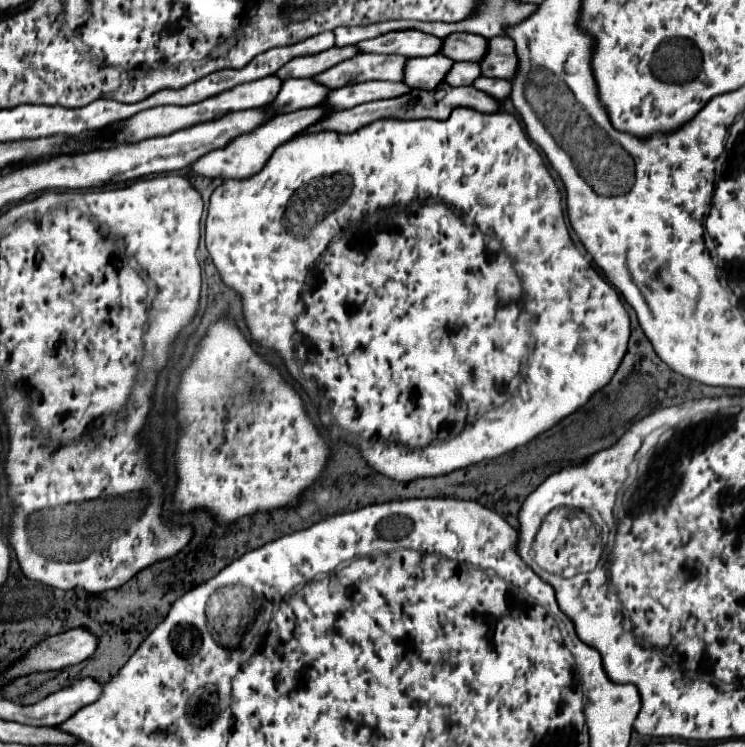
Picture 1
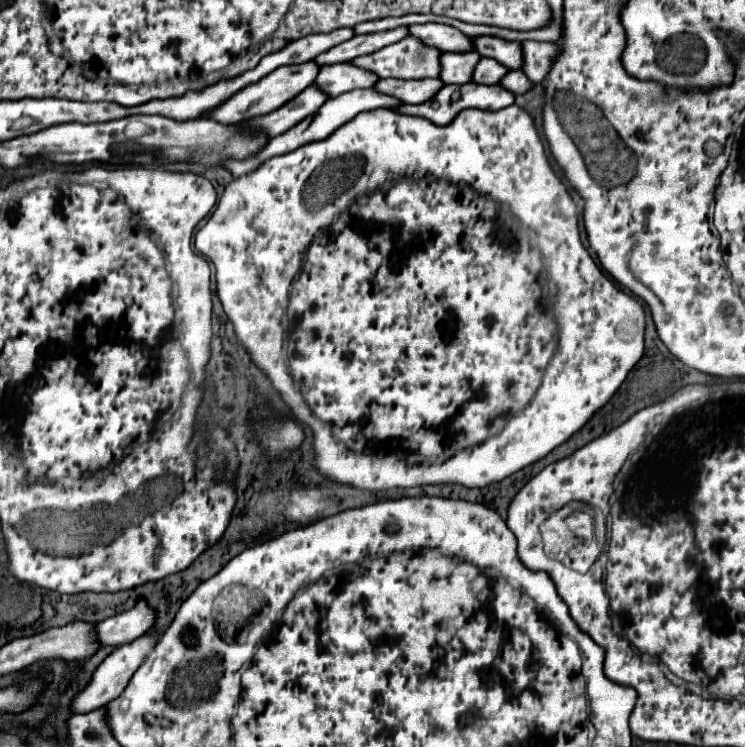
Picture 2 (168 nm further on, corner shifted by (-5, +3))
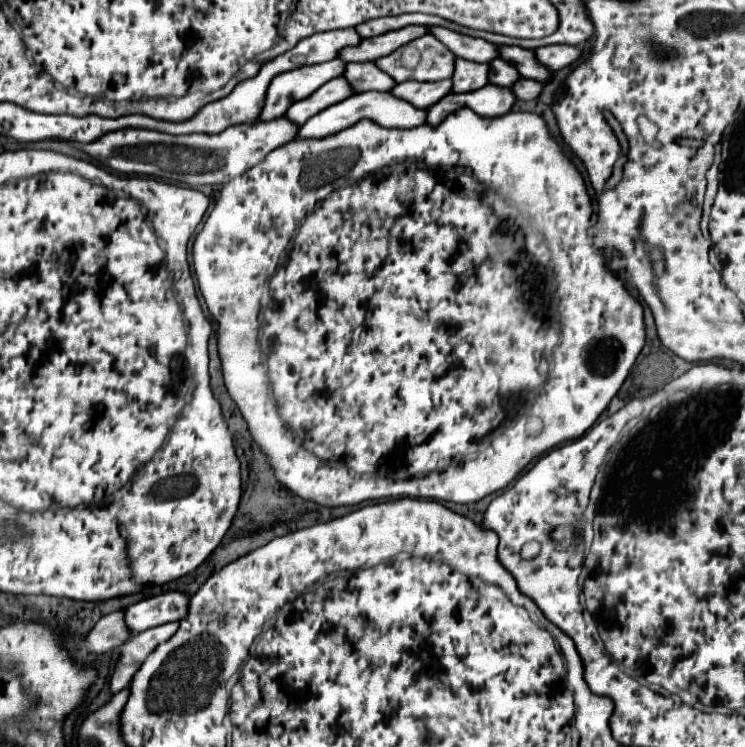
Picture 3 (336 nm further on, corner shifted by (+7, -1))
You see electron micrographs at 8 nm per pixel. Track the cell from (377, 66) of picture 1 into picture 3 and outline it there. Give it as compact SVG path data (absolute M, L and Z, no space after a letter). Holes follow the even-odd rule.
M432 35L418 37L416 41L396 49L394 53L376 59L376 67L400 81L440 81L452 77L454 55Z

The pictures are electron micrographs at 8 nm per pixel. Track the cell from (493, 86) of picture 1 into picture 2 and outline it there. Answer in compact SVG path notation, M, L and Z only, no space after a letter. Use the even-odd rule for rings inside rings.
M510 71L508 77L504 77L504 81L500 81L500 85L508 87L508 91L512 91L514 95L526 93L526 91L530 91L534 87L534 83L522 71Z

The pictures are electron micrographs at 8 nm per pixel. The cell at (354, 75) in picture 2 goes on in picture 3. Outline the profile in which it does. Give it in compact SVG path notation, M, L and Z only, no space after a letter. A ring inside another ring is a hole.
M372 61L370 63L348 63L342 77L348 81L352 91L390 91L396 83L392 77L382 73Z

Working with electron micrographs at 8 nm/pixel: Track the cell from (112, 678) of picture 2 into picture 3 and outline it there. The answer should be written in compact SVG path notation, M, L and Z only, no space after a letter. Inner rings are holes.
M178 621L174 623L164 623L160 627L152 627L146 629L138 635L134 635L132 639L128 639L124 643L124 653L120 655L120 661L114 669L114 673L110 675L110 693L116 695L120 689L124 689L132 675L140 669L142 661L154 651L156 645L160 645L162 641L166 641L168 637L172 637L172 633L176 633L178 629Z

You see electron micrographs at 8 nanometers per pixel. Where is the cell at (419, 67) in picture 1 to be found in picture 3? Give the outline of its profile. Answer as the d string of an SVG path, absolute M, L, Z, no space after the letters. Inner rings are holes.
M458 59L452 73L452 91L468 93L468 91L484 87L488 83L488 71L490 71L490 65L486 63L482 65L482 63Z

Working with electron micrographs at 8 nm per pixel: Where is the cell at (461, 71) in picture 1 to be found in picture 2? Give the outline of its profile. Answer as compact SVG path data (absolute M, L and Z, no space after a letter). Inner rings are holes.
M484 57L480 61L480 65L476 65L476 73L474 73L474 81L482 83L482 85L496 85L500 83L500 79L508 73L510 69L500 65L496 59L488 59Z

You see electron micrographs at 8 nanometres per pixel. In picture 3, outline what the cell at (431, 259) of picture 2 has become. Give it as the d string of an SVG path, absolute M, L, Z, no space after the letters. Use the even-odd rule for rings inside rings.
M458 109L450 113L436 129L428 125L420 125L412 129L388 129L388 127L380 127L378 123L370 119L360 119L356 125L342 129L330 137L292 141L288 145L282 145L270 151L264 157L264 161L260 161L258 165L242 173L240 177L232 179L226 187L222 187L212 213L208 215L208 219L204 221L204 227L194 239L194 245L192 245L194 247L194 271L198 277L198 287L202 291L202 297L208 305L208 311L218 321L218 353L222 359L226 389L236 401L240 413L244 415L254 441L260 445L270 465L274 467L276 479L284 483L290 491L300 495L302 499L310 499L326 507L358 505L368 499L386 499L386 497L390 499L416 497L416 499L436 499L436 501L452 501L452 503L474 503L498 489L504 489L532 459L540 457L544 451L564 441L578 439L582 433L586 433L586 429L592 427L592 423L600 417L600 413L608 407L612 397L622 387L638 353L644 347L644 337L646 337L642 304L624 289L624 283L612 271L608 271L608 267L604 265L602 251L594 249L588 241L586 229L590 227L590 213L592 213L592 203L590 203L584 179L580 177L576 167L562 155L562 149L550 137L544 119L536 113L524 113L524 111L518 111L518 113L510 111L500 117L484 119L476 115L472 109ZM490 213L492 213L492 245L490 245L490 225L488 225ZM282 251L286 251L286 261L282 261L278 273L284 277L286 295L284 295L284 301L280 301L282 305L274 311L272 315L274 317L267 319L263 329L266 337L277 339L277 341L272 341L272 345L276 347L270 351L266 359L268 373L264 373L262 353L258 347L260 297L262 297L262 289L266 287L270 277L276 273ZM550 277L556 279L556 285L558 285L556 293L560 298L554 298ZM508 407L518 408L518 412L502 424L506 417L504 408ZM280 415L294 429L294 433L302 439L304 445L300 445L300 441L294 439L292 429L284 425ZM500 425L502 425L502 432L491 439L490 451L478 453L480 451L478 443L486 435L496 433ZM328 461L344 461L346 467L350 469L340 469L340 465L328 465Z

